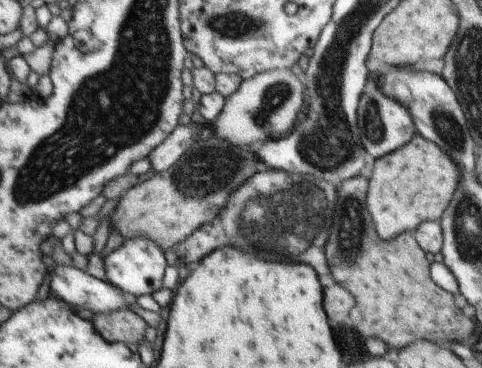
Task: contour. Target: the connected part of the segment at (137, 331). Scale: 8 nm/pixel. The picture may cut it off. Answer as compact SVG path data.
M130 309L94 313L92 322L107 342L120 341L133 348L144 341L148 325Z

